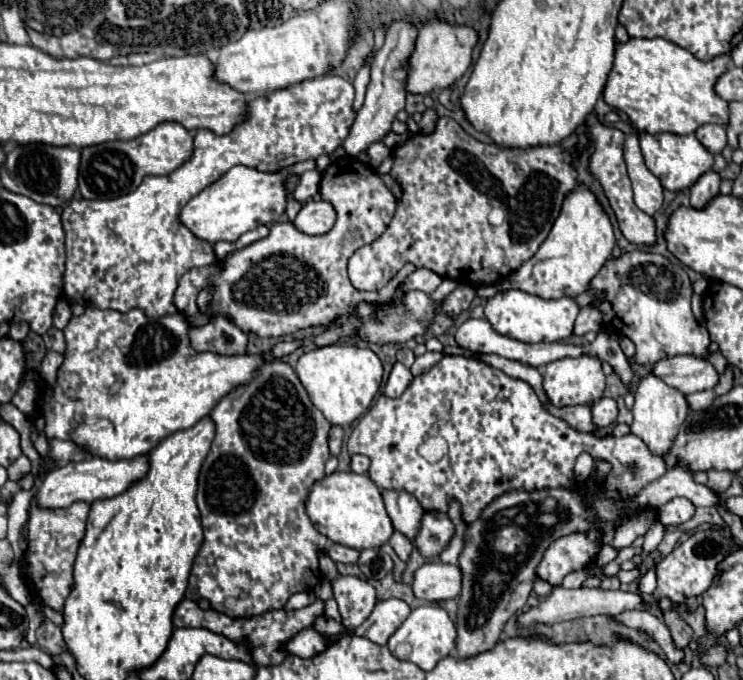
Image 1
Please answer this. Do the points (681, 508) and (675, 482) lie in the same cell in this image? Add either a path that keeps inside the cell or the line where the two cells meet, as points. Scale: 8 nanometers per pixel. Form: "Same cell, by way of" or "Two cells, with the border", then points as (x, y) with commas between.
Two cells, with the border (659, 508), (662, 505), (668, 504), (668, 501), (671, 501), (674, 497), (689, 499), (695, 505), (695, 508)

